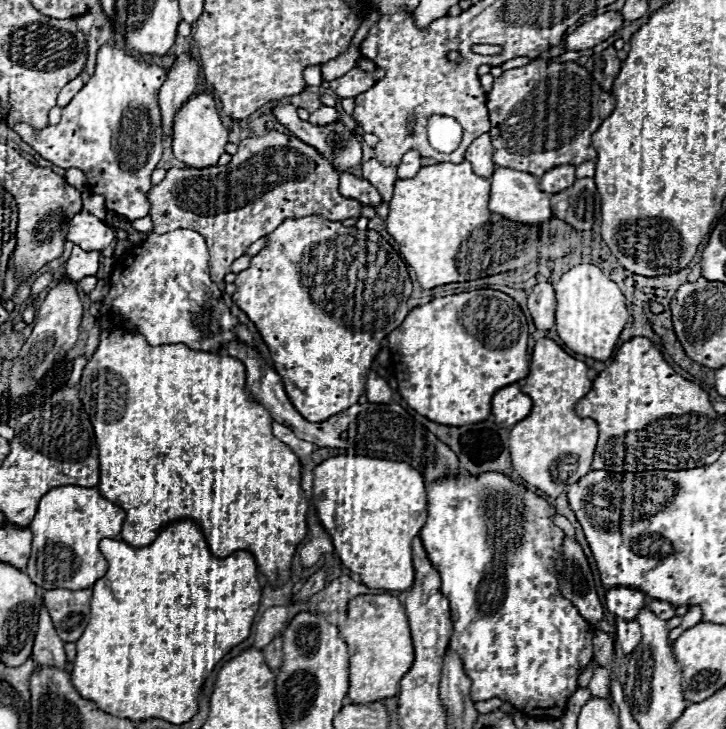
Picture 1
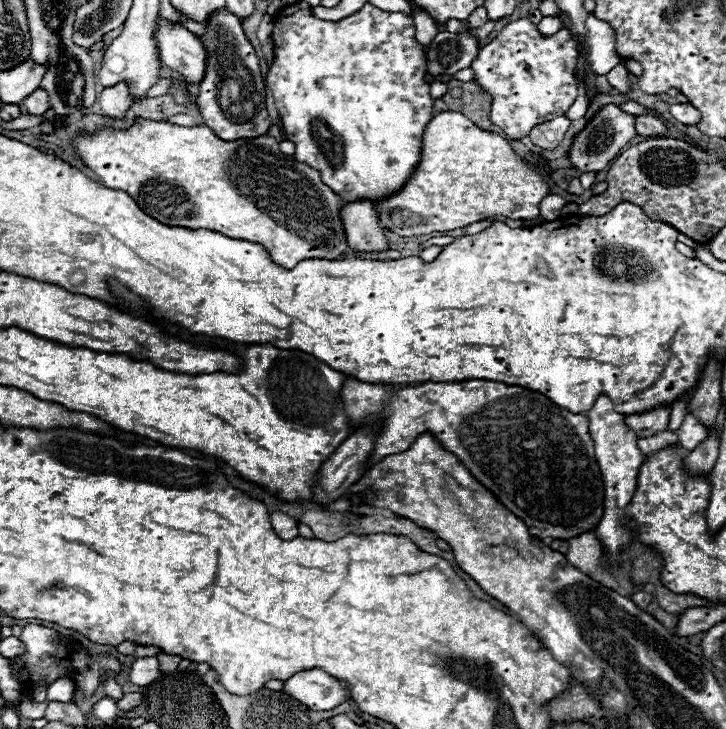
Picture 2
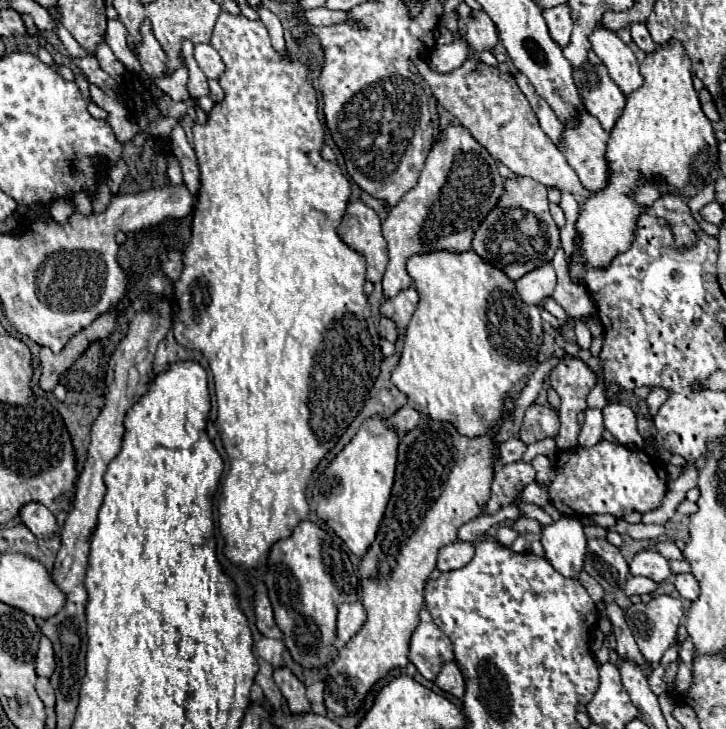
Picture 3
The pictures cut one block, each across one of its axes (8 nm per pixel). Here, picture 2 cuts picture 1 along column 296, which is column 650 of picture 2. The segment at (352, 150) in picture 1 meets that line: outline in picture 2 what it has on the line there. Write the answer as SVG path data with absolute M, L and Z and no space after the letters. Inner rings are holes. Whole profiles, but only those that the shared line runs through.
M636 116L636 130L640 136L650 136L650 138L656 138L656 136L668 136L668 130L666 126L654 118L654 116Z

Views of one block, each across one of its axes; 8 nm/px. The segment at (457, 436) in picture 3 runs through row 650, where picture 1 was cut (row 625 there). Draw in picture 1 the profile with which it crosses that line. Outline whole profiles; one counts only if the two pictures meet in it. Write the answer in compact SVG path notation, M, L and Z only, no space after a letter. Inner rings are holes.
M362 594L350 598L346 620L340 624L340 636L350 650L350 702L370 704L396 696L402 676L414 662L410 628L400 600L388 594Z

